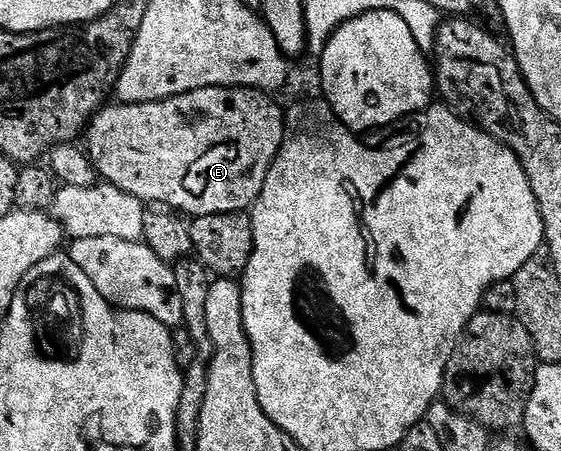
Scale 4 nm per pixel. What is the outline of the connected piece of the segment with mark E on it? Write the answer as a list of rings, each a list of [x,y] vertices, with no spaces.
[[[203,88],[202,90],[190,90],[186,94],[171,96],[168,100],[155,100],[145,104],[112,102],[93,115],[86,129],[86,137],[88,136],[86,155],[95,168],[97,177],[103,183],[110,184],[112,187],[125,192],[145,206],[177,208],[177,210],[172,210],[177,213],[185,212],[188,218],[209,216],[210,214],[230,214],[231,212],[244,214],[251,209],[260,196],[262,186],[266,182],[266,174],[270,170],[274,158],[280,152],[280,147],[284,141],[284,112],[272,100],[275,99],[269,98],[263,92],[257,92],[255,88]]]

